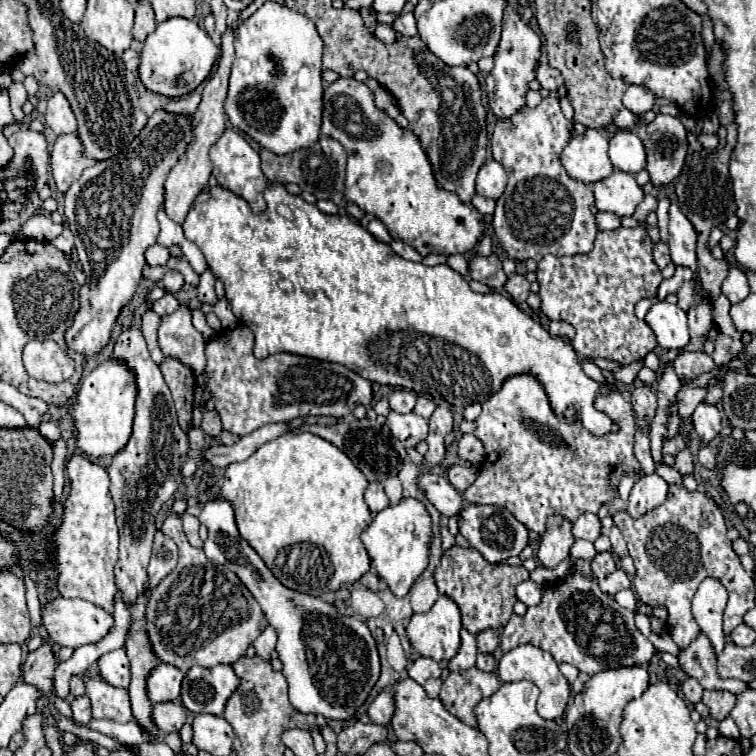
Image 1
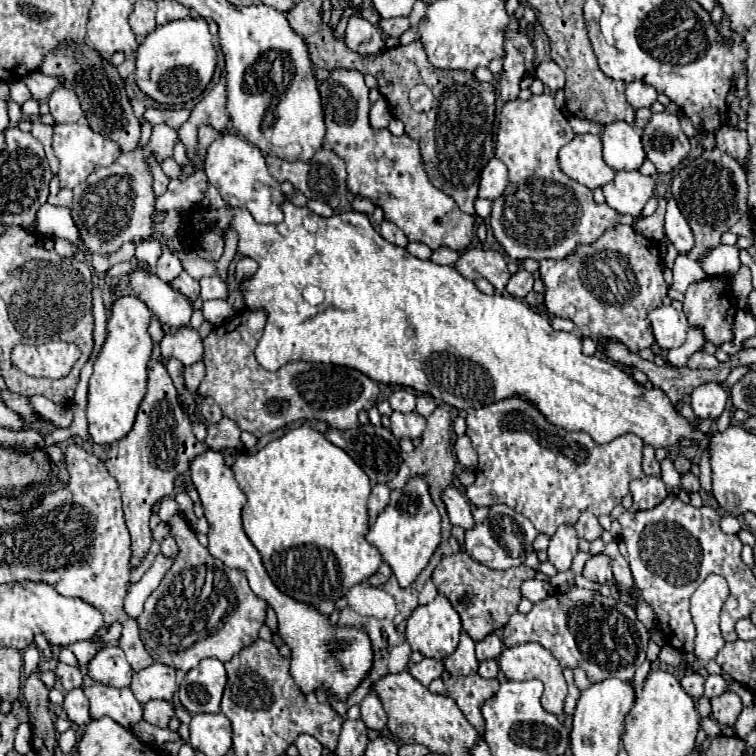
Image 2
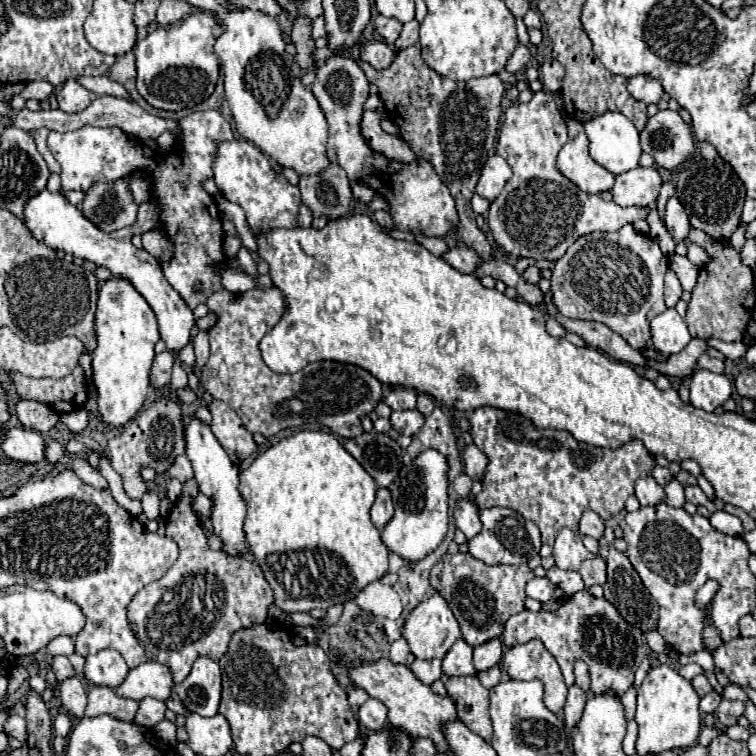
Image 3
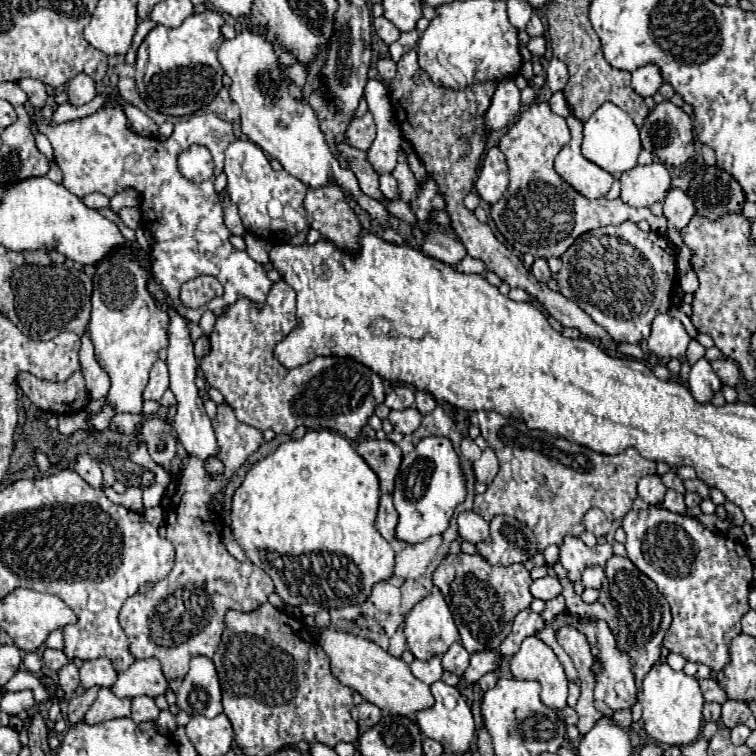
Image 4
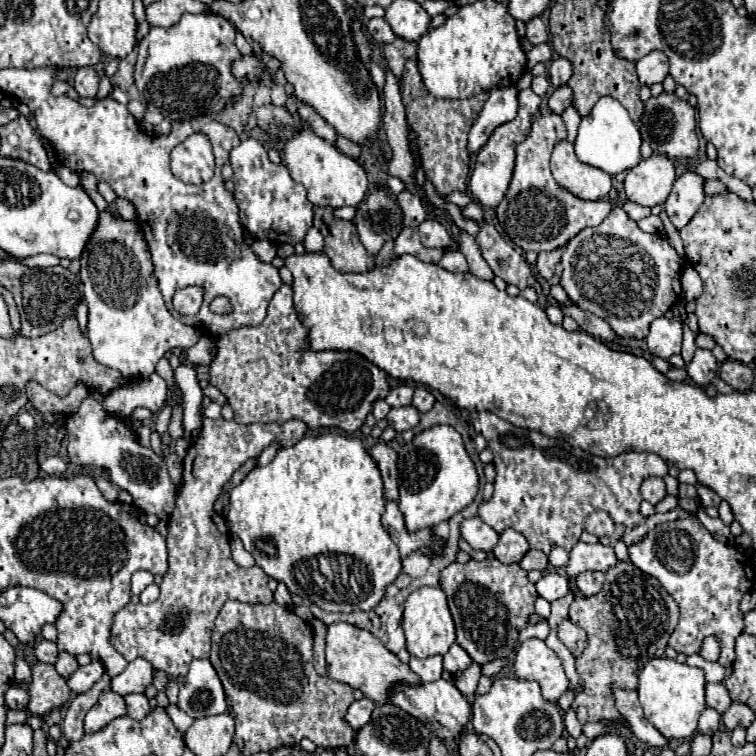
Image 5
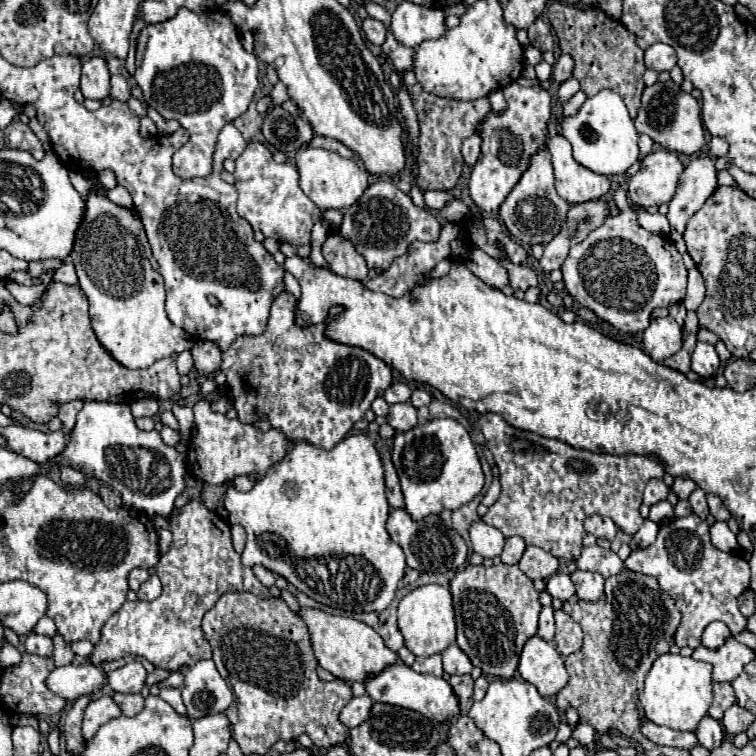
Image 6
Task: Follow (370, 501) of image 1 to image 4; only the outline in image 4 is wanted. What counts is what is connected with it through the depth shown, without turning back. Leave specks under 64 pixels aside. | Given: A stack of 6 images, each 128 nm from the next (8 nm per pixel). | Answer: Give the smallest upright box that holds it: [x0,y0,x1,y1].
[376,494,398,542]

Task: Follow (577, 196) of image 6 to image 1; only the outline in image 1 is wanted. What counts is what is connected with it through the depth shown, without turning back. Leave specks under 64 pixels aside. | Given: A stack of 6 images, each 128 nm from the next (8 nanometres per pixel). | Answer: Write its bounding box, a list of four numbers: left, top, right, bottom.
[560,130,614,184]

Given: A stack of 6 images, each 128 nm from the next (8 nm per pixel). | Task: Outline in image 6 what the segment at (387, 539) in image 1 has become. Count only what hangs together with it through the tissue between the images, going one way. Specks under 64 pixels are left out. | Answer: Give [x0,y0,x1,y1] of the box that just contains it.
[392,418,484,520]

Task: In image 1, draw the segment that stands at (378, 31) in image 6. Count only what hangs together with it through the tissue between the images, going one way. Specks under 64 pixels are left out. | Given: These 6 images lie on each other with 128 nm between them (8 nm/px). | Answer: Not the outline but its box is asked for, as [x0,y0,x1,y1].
[392,12,418,36]

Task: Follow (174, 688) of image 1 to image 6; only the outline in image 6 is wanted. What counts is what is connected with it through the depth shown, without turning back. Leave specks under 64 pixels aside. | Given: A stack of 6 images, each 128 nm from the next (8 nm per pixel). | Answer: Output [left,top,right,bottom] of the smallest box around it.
[106,660,146,692]

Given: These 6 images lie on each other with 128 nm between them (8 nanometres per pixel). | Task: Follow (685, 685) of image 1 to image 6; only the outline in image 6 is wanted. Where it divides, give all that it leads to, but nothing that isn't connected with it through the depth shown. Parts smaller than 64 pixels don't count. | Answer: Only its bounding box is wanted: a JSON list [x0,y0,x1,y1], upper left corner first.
[708,682,736,720]

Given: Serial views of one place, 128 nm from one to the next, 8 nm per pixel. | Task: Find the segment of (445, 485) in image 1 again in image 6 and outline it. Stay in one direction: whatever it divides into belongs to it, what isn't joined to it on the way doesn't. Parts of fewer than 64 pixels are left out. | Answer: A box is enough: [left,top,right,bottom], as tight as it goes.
[470,522,504,558]

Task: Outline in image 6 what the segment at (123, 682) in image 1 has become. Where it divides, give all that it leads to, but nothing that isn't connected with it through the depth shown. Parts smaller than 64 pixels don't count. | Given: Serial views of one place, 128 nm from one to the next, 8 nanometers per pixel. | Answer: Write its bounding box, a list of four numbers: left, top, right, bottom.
[46,664,106,702]

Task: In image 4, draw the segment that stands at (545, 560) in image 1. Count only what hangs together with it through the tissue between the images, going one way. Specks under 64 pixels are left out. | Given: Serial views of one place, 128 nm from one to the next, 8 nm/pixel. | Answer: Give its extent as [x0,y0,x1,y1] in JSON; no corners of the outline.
[560,538,612,584]

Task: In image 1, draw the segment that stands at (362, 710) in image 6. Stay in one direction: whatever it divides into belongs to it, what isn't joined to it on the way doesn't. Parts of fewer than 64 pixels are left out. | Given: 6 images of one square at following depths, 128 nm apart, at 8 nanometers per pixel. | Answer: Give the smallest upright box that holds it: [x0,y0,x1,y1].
[368,690,394,726]

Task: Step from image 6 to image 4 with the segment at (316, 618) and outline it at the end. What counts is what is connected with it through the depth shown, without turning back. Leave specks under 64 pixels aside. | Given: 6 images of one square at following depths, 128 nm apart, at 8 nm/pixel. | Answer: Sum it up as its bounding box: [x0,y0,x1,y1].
[318,630,432,716]

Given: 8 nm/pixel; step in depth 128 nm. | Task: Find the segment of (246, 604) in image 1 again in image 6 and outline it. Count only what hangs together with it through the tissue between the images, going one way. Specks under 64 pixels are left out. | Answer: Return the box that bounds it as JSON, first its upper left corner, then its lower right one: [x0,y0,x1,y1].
[73,400,288,672]

